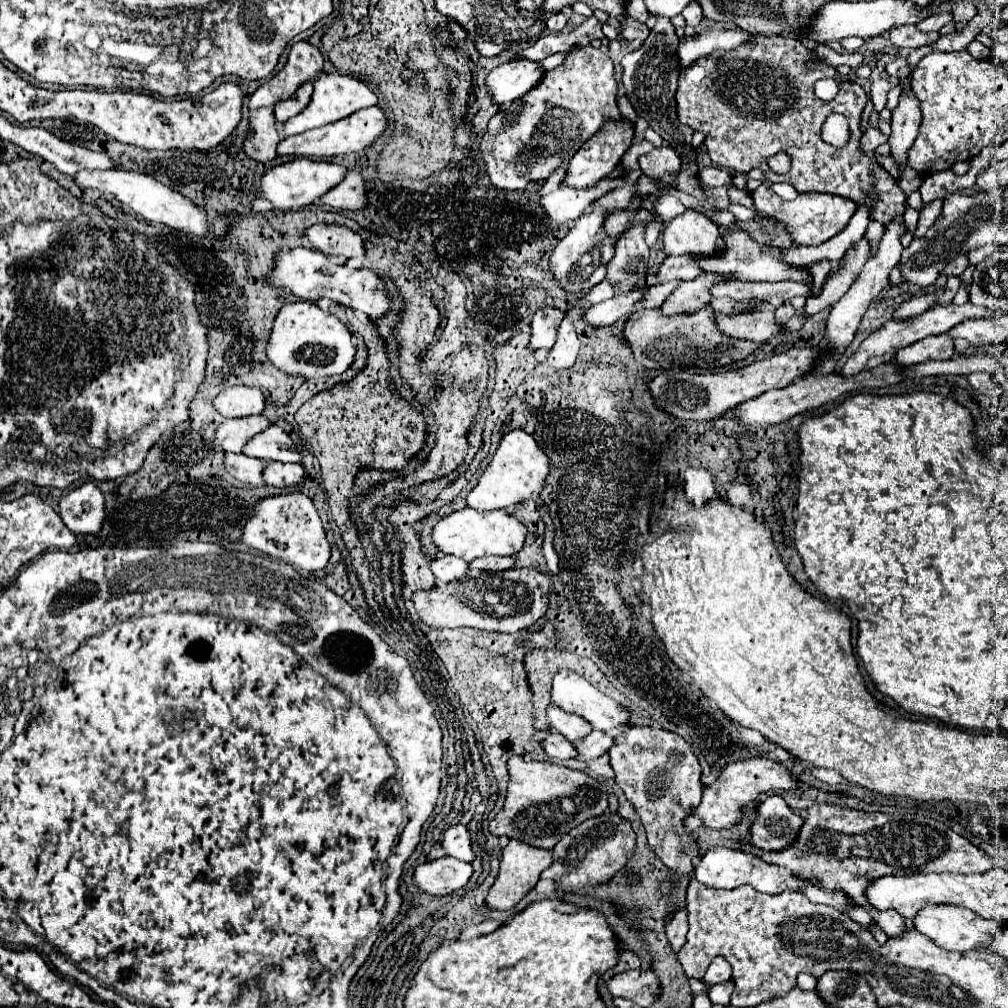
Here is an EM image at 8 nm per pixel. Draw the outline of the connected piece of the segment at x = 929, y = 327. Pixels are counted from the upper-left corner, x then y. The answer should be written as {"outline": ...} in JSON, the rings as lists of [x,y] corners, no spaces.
{"outline":[[[970,301],[964,303],[964,305],[954,305],[954,303],[948,303],[948,305],[936,305],[932,307],[930,311],[926,311],[924,315],[916,317],[916,319],[908,319],[908,321],[888,321],[884,323],[880,329],[876,329],[874,333],[870,333],[862,345],[858,347],[858,351],[844,363],[842,367],[842,375],[844,377],[854,377],[866,369],[874,369],[882,363],[890,363],[892,361],[892,355],[896,355],[898,349],[902,347],[908,347],[920,339],[926,339],[930,335],[940,335],[940,333],[948,333],[954,325],[966,321],[966,319],[972,319],[972,317],[992,317],[996,315],[994,311],[988,311],[986,307],[976,307],[972,305]]]}

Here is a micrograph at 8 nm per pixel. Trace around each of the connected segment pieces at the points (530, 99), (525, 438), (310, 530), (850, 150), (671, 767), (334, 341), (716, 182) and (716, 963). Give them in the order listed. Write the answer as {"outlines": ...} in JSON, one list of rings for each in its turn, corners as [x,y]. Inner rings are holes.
{"outlines":[[[[592,45],[570,51],[566,55],[566,61],[560,67],[548,71],[542,77],[542,81],[532,87],[530,93],[526,93],[520,99],[516,99],[514,103],[506,105],[504,111],[496,113],[490,119],[488,129],[480,141],[480,149],[484,151],[482,159],[486,163],[492,185],[496,185],[500,189],[524,189],[524,185],[518,185],[520,183],[518,169],[522,169],[522,167],[526,167],[526,175],[522,171],[522,177],[532,181],[532,171],[536,173],[534,157],[536,157],[538,147],[532,147],[534,153],[530,153],[526,149],[530,149],[530,145],[534,145],[532,137],[544,119],[546,109],[562,107],[562,109],[580,113],[580,127],[584,129],[584,141],[586,141],[592,135],[596,135],[604,127],[606,121],[618,121],[622,117],[620,109],[618,109],[616,93],[618,93],[618,81],[614,77],[614,63],[608,55],[604,55],[600,49],[594,49]],[[520,155],[532,155],[532,157],[528,157],[528,161],[524,161],[524,163],[522,161],[518,163]]],[[[514,429],[502,437],[492,461],[480,475],[474,489],[466,495],[466,505],[478,511],[490,511],[516,505],[524,499],[536,499],[542,491],[546,475],[548,475],[548,457],[544,455],[544,451],[526,431]]],[[[292,491],[286,495],[268,495],[260,499],[254,505],[254,511],[242,529],[240,541],[246,547],[264,553],[270,559],[284,561],[304,571],[324,569],[330,559],[330,545],[326,541],[326,533],[320,523],[318,511],[312,499],[302,491]]],[[[772,35],[772,37],[764,37],[764,39],[760,37],[760,41],[756,41],[756,45],[752,45],[752,47],[738,47],[734,51],[718,51],[716,55],[702,57],[694,65],[690,65],[686,71],[680,73],[678,91],[676,91],[678,119],[684,125],[704,133],[704,137],[706,137],[704,145],[706,145],[708,155],[714,165],[726,167],[734,173],[748,173],[752,167],[756,167],[756,169],[764,171],[768,181],[792,183],[792,187],[798,193],[810,193],[810,191],[834,193],[834,195],[852,199],[854,203],[862,203],[862,199],[866,199],[866,195],[870,195],[870,191],[874,191],[874,195],[878,195],[878,203],[874,203],[874,207],[870,207],[872,219],[886,225],[888,221],[902,217],[902,213],[906,209],[906,195],[900,191],[898,183],[894,183],[894,179],[886,173],[886,169],[882,165],[874,163],[874,159],[868,157],[860,149],[862,111],[868,103],[866,91],[858,83],[842,81],[840,91],[832,101],[818,99],[814,95],[814,87],[812,87],[814,81],[824,79],[824,77],[838,79],[840,73],[830,65],[818,65],[808,71],[804,67],[804,61],[810,55],[812,53],[802,45],[802,41],[792,39],[792,37]],[[830,113],[842,113],[848,119],[852,133],[850,133],[850,141],[844,149],[836,149],[836,147],[828,145],[826,141],[822,141],[822,137],[820,137],[822,125],[826,123],[826,117]],[[778,151],[786,151],[792,157],[792,169],[786,175],[778,175],[778,173],[770,171],[770,167],[766,163],[766,159]]],[[[632,725],[616,737],[608,755],[616,773],[616,785],[636,807],[646,829],[650,849],[672,875],[678,879],[688,877],[694,871],[694,859],[700,855],[700,851],[696,843],[690,843],[682,819],[690,815],[690,809],[696,807],[702,797],[702,767],[690,745],[678,733]]],[[[312,301],[286,303],[278,311],[266,349],[266,355],[276,369],[304,379],[318,379],[326,375],[344,373],[350,367],[354,353],[356,347],[352,345],[352,335],[346,329],[346,325],[338,317],[324,313]]],[[[710,165],[710,167],[700,167],[698,179],[704,187],[720,187],[720,185],[730,183],[730,173],[726,169]]],[[[720,955],[710,963],[706,975],[704,975],[704,981],[710,983],[710,985],[716,985],[716,983],[724,983],[724,981],[730,981],[732,977],[732,971],[730,971],[730,965],[726,963],[726,959],[722,959]]]]}

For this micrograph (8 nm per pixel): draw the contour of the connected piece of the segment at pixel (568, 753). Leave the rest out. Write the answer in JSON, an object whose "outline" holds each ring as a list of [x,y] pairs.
{"outline":[[[544,731],[544,739],[542,739],[542,749],[550,759],[570,759],[570,757],[578,757],[578,753],[574,751],[574,745],[558,735],[556,731]]]}

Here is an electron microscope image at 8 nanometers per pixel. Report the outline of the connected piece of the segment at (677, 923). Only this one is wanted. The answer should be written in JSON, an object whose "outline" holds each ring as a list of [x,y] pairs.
{"outline":[[[686,907],[678,909],[674,918],[666,925],[665,935],[675,953],[678,953],[686,942],[688,918]]]}

